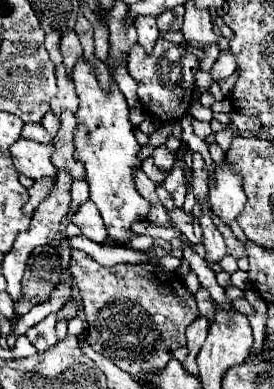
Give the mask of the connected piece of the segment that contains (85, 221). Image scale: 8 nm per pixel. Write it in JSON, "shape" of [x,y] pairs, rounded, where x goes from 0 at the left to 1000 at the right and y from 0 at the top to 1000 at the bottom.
{"shape":[[[314,514],[292,540],[270,550],[263,571],[299,591],[299,602],[350,627],[372,627],[387,617],[387,586],[372,576],[372,555],[358,555],[358,535],[328,514]]]}

